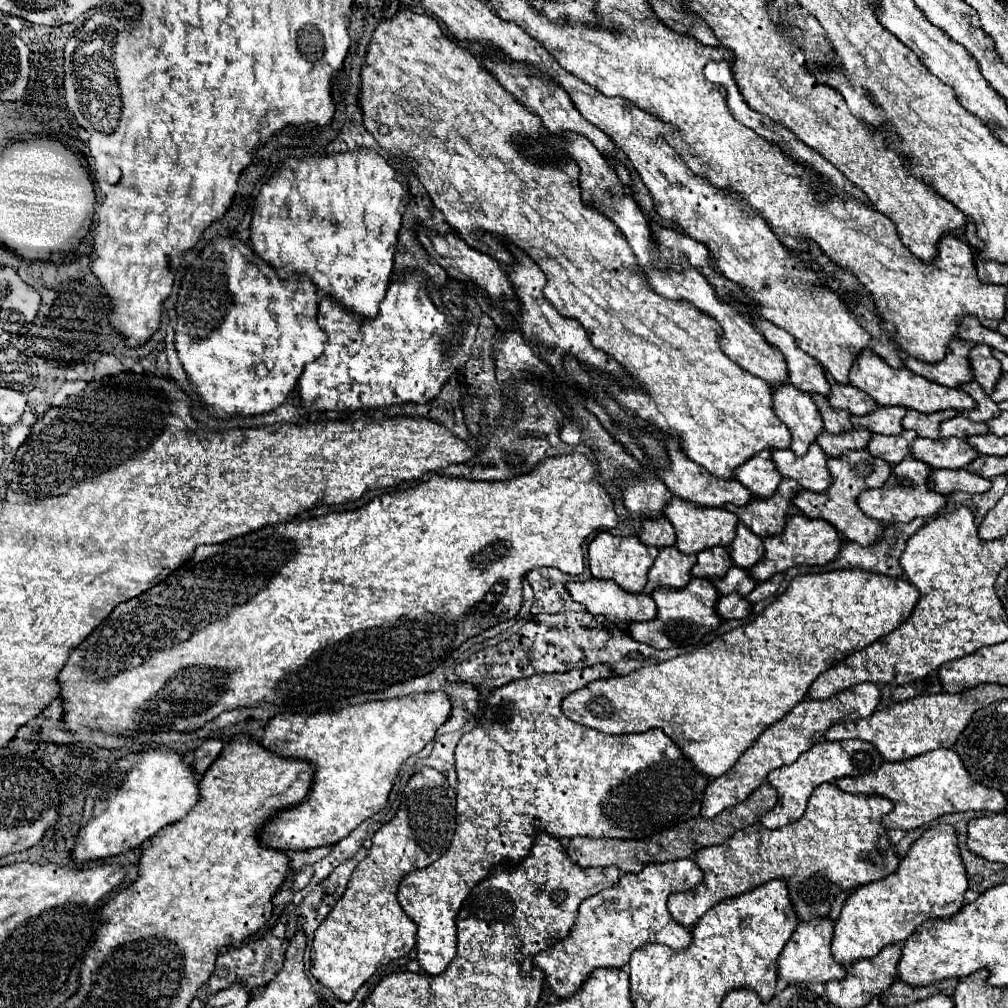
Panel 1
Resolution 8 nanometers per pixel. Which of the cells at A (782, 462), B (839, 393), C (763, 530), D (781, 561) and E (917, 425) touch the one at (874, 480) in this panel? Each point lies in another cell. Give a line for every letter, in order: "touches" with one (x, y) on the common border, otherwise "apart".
A: touches (827, 487)
B: apart
C: touches (795, 495)
D: touches (827, 522)
E: apart

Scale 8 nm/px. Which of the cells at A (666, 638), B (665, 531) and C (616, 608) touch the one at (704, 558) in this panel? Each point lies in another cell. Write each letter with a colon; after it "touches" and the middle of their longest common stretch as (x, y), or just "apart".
A: touches (702, 577)
B: apart
C: apart

